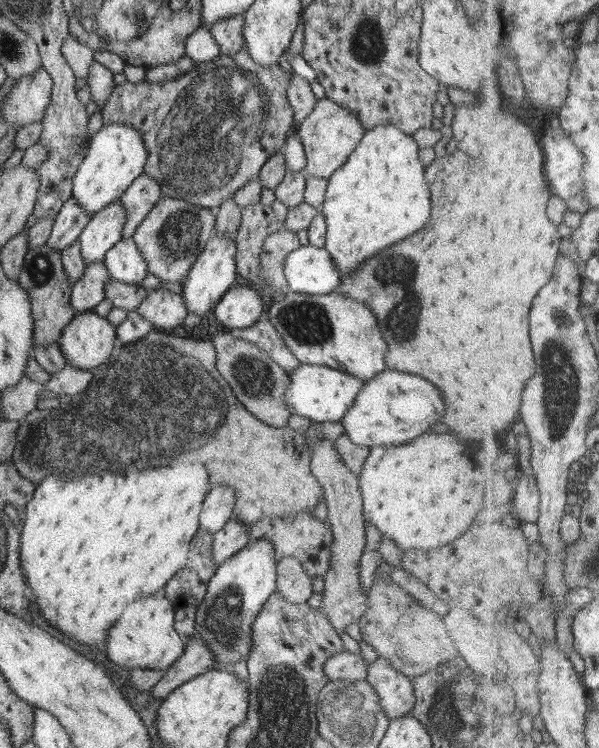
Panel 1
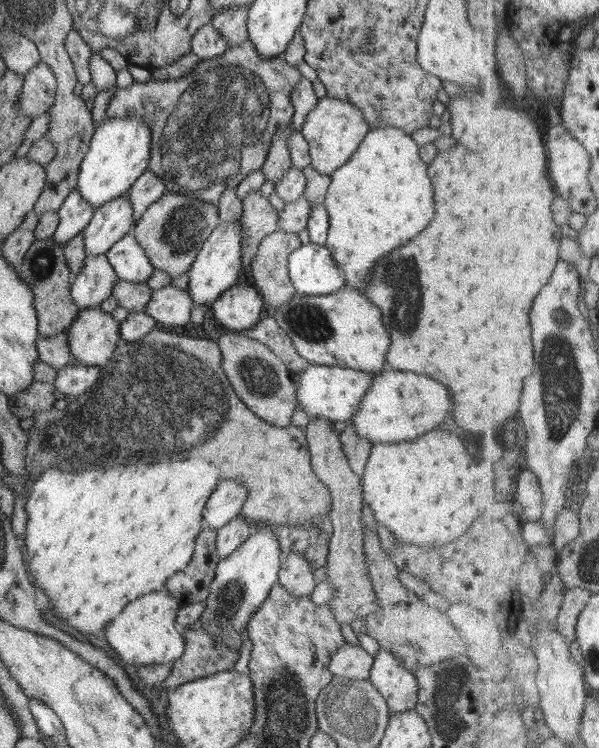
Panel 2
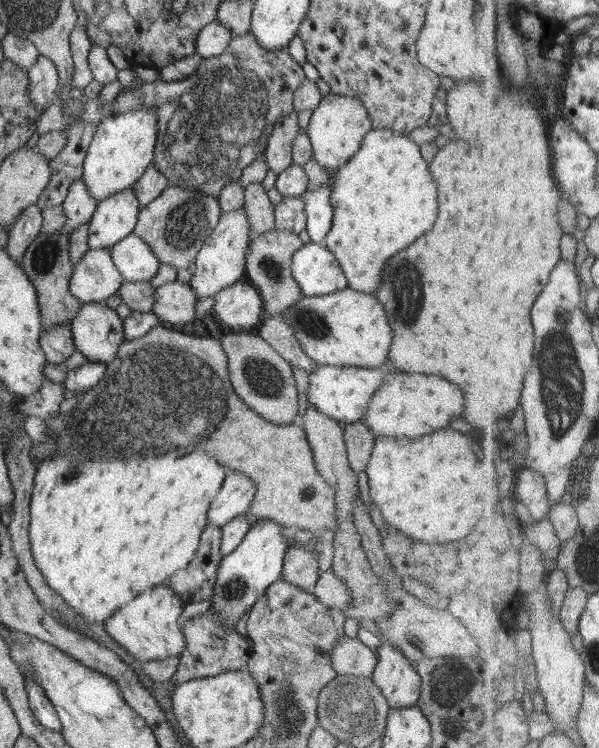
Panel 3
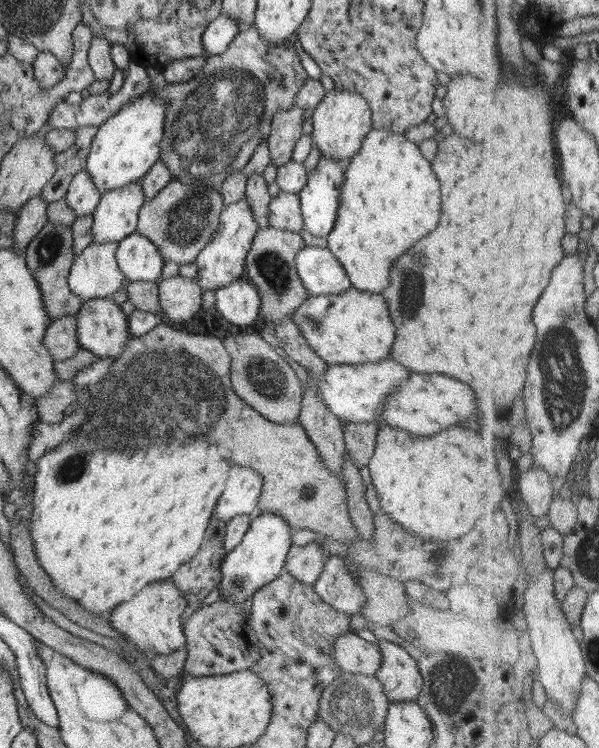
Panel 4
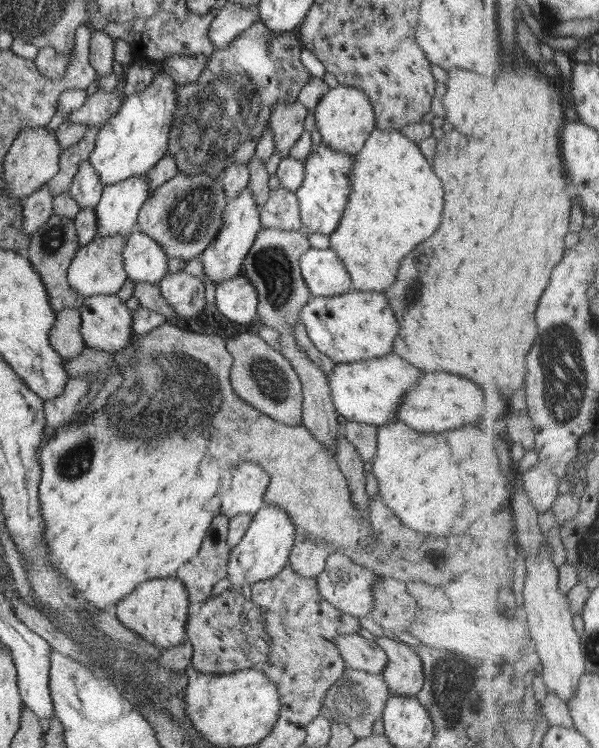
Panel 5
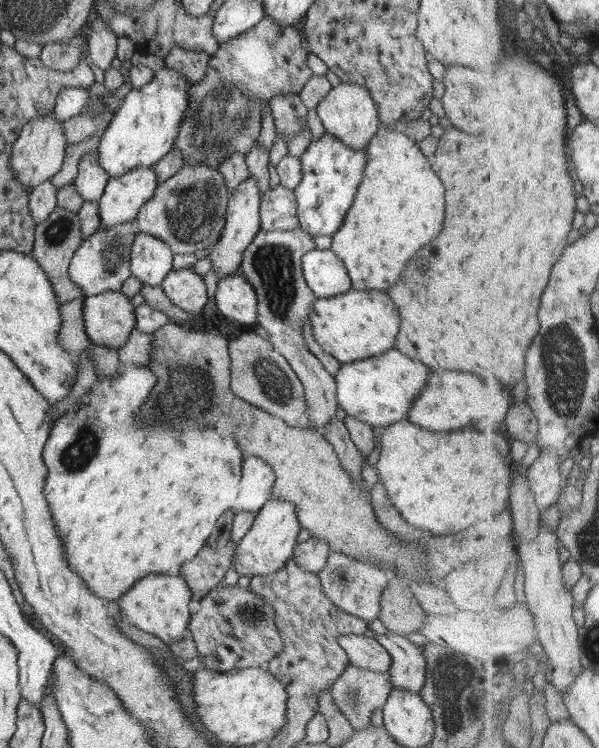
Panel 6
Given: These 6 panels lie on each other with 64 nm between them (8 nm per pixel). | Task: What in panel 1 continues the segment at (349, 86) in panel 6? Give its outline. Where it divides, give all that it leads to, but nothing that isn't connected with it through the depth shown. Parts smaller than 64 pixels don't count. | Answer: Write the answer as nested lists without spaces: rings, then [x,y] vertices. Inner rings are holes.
[[[324,97],[317,100],[315,108],[302,121],[300,127],[296,128],[296,134],[306,151],[307,163],[304,167],[304,175],[314,178],[330,179],[330,176],[341,168],[348,157],[358,147],[360,140],[364,137],[366,130],[362,128],[358,116],[350,114],[342,106],[338,106],[335,100]]]

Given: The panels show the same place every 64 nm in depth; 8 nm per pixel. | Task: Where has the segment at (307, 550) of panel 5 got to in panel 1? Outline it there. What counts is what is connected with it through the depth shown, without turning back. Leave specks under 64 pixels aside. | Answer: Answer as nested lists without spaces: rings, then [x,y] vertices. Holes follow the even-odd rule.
[[[294,557],[277,562],[276,592],[290,604],[304,604],[313,596],[311,576],[304,565]]]

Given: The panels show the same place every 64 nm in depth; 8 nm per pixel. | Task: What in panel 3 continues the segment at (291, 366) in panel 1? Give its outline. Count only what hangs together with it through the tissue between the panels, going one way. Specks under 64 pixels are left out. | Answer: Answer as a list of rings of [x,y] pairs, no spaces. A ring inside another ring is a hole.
[[[264,316],[257,332],[258,336],[268,342],[284,360],[291,364],[292,368],[302,368],[310,373],[319,367],[320,364],[304,352],[301,342],[280,316]]]

